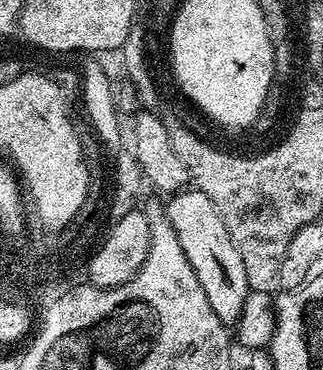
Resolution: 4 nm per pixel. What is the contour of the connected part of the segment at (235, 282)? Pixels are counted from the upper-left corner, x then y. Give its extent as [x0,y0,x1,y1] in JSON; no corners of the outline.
[167,190,250,325]

